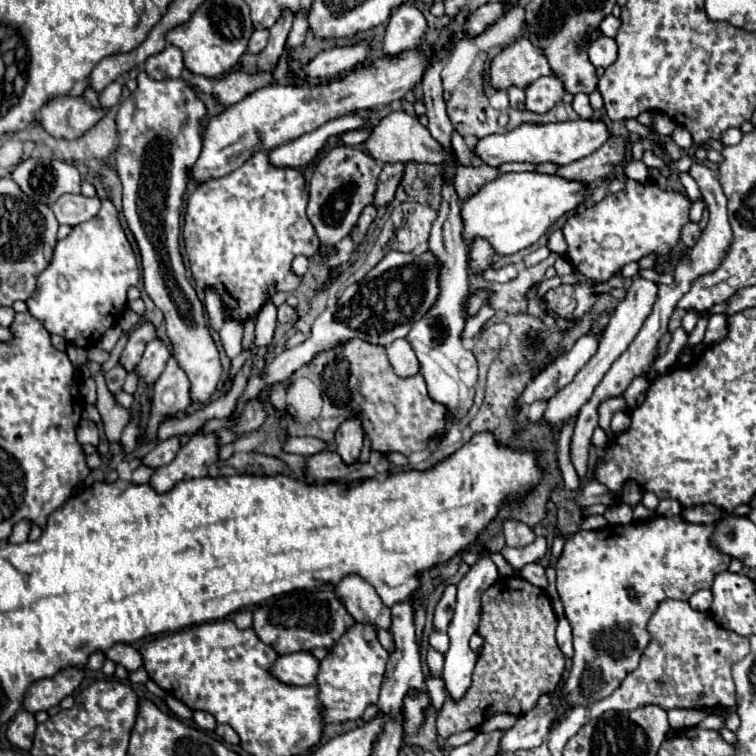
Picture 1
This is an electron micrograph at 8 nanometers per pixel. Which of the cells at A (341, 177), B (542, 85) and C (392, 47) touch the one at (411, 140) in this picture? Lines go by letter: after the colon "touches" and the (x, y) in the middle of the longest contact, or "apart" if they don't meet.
A: touches (374, 158)
B: apart
C: apart

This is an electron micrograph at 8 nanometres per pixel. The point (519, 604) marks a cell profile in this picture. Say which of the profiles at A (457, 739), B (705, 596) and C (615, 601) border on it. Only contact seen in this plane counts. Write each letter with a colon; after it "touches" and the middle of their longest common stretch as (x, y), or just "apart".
A: touches (461, 731)
B: apart
C: touches (541, 695)

